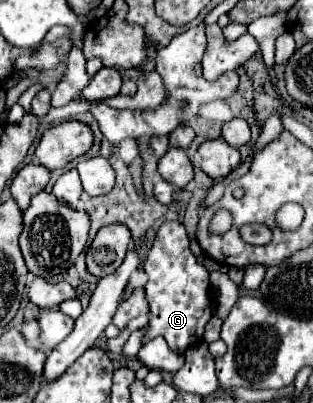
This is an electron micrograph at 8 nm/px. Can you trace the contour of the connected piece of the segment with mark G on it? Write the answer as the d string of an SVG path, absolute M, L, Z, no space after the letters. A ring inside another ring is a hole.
M166 221L160 225L150 249L146 251L142 269L148 275L148 283L144 289L146 301L150 305L150 323L146 327L142 345L162 335L174 353L182 353L194 343L202 341L204 325L212 317L212 303L208 295L210 273L192 255L188 247L188 235L182 223Z

